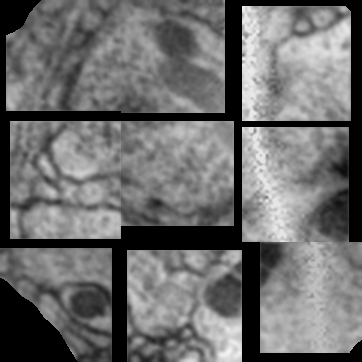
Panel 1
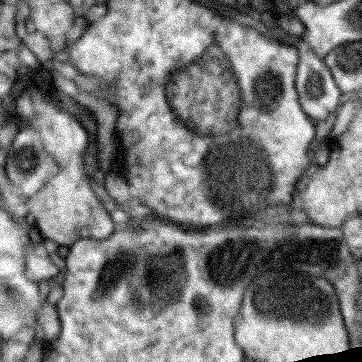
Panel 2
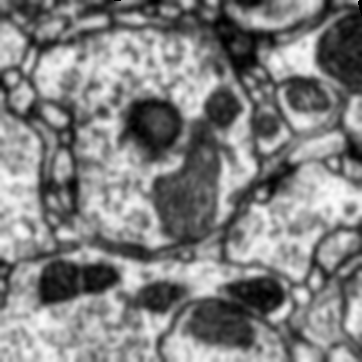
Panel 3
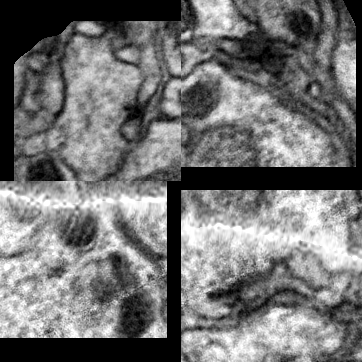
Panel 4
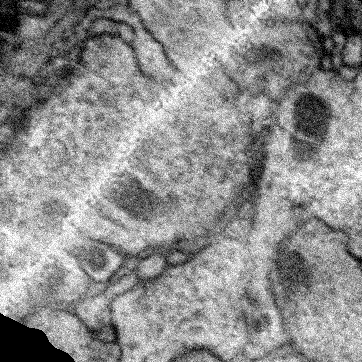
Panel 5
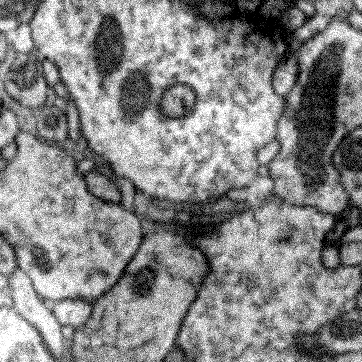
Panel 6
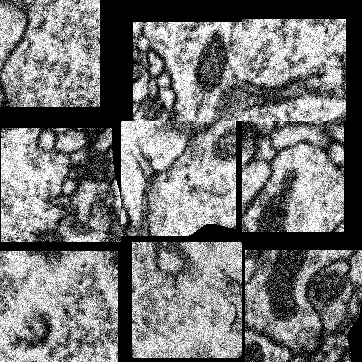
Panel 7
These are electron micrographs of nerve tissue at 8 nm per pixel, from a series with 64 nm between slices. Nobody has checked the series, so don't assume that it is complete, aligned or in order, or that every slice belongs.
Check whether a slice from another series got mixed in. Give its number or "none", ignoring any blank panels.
none

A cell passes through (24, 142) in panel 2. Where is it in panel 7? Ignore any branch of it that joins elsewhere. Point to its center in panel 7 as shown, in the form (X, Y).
(330, 291)

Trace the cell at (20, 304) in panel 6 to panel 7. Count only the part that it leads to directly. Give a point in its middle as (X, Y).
(130, 178)

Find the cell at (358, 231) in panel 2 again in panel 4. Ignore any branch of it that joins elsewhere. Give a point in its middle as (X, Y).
(34, 146)

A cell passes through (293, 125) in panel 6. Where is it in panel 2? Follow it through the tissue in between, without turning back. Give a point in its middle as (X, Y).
(65, 210)

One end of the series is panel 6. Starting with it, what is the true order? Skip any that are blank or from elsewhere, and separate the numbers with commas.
6, 7, 5, 1, 3, 4, 2

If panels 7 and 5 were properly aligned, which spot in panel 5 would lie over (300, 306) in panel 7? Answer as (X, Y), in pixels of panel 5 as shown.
(272, 40)

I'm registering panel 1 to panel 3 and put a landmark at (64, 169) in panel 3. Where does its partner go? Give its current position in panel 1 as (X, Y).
(135, 198)

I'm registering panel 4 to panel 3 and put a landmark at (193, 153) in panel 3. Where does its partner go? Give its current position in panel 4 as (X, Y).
(182, 140)

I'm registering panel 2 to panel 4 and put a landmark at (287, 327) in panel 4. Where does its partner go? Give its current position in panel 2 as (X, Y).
(62, 135)

